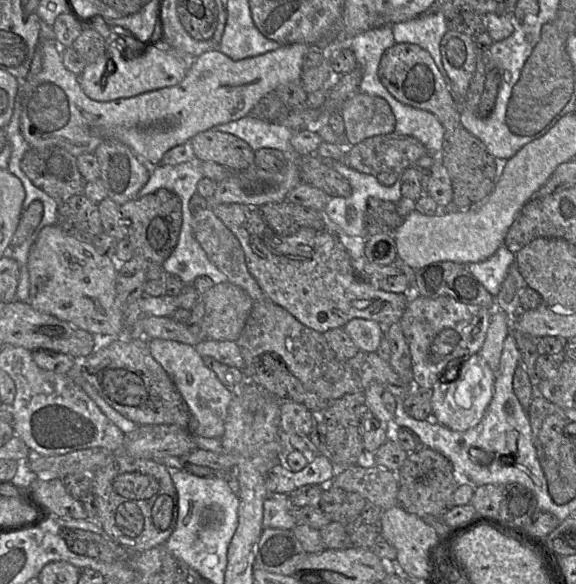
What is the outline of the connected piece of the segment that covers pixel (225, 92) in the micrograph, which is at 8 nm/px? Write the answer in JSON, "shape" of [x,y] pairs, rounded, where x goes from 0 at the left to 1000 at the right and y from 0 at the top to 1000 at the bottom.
{"shape":[[[99,68],[87,72],[73,72],[71,122],[57,130],[50,130],[49,125],[47,132],[42,137],[35,137],[35,146],[30,159],[30,170],[35,187],[35,221],[40,235],[54,252],[101,250],[118,259],[128,269],[134,269],[146,262],[163,262],[167,252],[184,240],[207,241],[220,248],[240,271],[240,274],[257,289],[259,296],[262,296],[271,288],[271,284],[278,281],[283,265],[297,253],[328,245],[330,238],[347,226],[368,221],[380,212],[408,207],[432,197],[438,185],[462,161],[474,158],[497,144],[521,140],[528,98],[538,86],[538,82],[540,79],[530,74],[503,74],[490,77],[477,87],[464,89],[455,94],[425,99],[411,104],[403,103],[378,84],[368,84],[333,103],[325,118],[321,132],[311,144],[304,147],[252,158],[226,168],[208,168],[194,173],[170,175],[149,164],[139,147],[137,130],[115,118],[115,115],[109,111],[106,99],[106,80],[102,79]]]}

